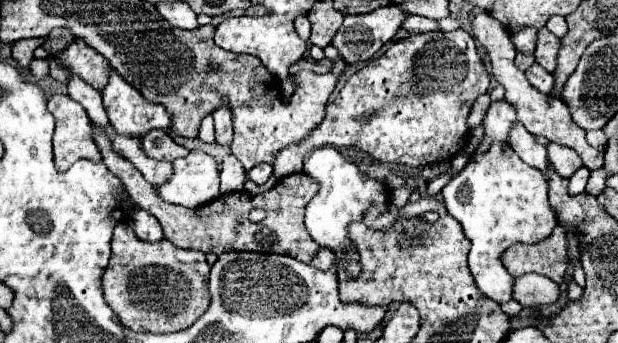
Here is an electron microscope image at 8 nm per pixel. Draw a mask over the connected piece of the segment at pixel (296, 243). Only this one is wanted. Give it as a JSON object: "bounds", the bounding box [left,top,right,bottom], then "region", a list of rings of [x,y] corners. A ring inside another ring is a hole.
{"bounds":[93,126,319,262],"region":[[[93,126],[93,138],[103,154],[103,164],[121,178],[129,198],[159,220],[159,224],[165,230],[165,238],[173,246],[185,248],[185,250],[213,252],[217,256],[223,254],[225,250],[285,254],[285,256],[297,258],[301,262],[309,262],[317,254],[319,244],[309,236],[309,232],[303,224],[303,214],[305,214],[305,206],[317,194],[319,186],[305,172],[297,172],[287,178],[281,178],[281,182],[277,182],[269,192],[261,192],[259,196],[253,196],[249,192],[231,192],[231,194],[221,194],[219,198],[215,198],[213,202],[209,202],[201,208],[189,210],[189,208],[161,202],[161,198],[157,196],[153,186],[143,178],[143,174],[133,164],[129,164],[125,158],[121,158],[119,154],[113,152],[109,138],[103,134],[103,128]],[[255,206],[261,206],[267,212],[267,218],[259,224],[249,222],[249,212]]]}

